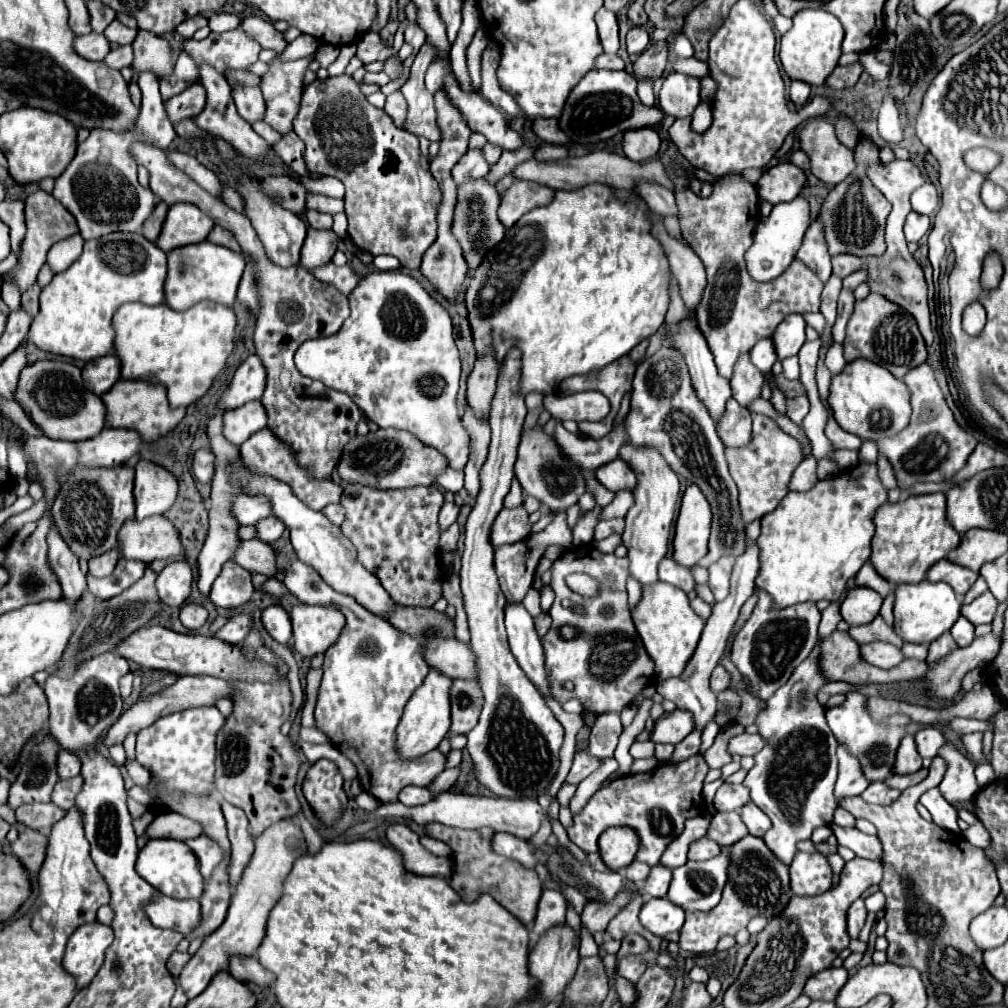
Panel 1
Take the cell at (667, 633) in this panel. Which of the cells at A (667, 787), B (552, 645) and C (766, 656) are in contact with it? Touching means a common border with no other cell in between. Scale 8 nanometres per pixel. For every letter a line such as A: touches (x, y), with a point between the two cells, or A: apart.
A: apart
B: touches (643, 644)
C: apart

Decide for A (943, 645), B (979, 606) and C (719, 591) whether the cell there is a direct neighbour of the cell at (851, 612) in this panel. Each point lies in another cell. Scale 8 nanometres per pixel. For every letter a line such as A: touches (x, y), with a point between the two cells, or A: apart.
A: apart
B: apart
C: apart

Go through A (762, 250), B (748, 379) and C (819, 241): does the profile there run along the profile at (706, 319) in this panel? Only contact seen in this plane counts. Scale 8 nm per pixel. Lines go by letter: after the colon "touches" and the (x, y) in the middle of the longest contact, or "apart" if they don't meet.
A: touches (746, 265)
B: touches (736, 361)
C: touches (809, 268)

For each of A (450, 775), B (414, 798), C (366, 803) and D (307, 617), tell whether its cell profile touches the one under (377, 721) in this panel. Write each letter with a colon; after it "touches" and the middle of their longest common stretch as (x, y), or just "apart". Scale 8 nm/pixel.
A: touches (436, 777)
B: touches (413, 785)
C: touches (373, 796)
D: touches (336, 610)

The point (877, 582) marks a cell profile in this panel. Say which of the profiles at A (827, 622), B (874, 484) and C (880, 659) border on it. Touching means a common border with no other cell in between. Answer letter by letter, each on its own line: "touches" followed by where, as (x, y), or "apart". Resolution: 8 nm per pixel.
A: apart
B: touches (860, 568)
C: apart

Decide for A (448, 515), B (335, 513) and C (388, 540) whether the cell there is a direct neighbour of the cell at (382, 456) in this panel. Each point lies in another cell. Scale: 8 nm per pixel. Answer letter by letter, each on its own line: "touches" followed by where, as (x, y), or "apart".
A: apart
B: apart
C: touches (387, 488)

